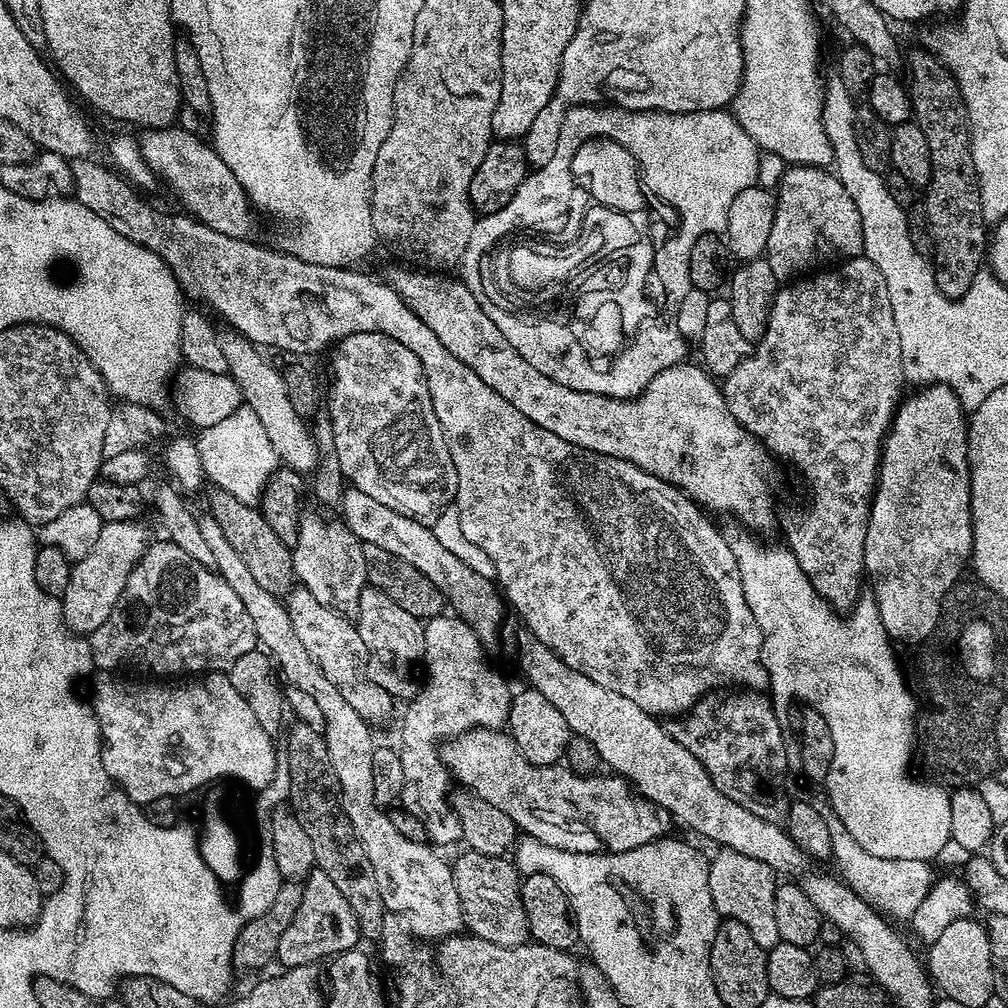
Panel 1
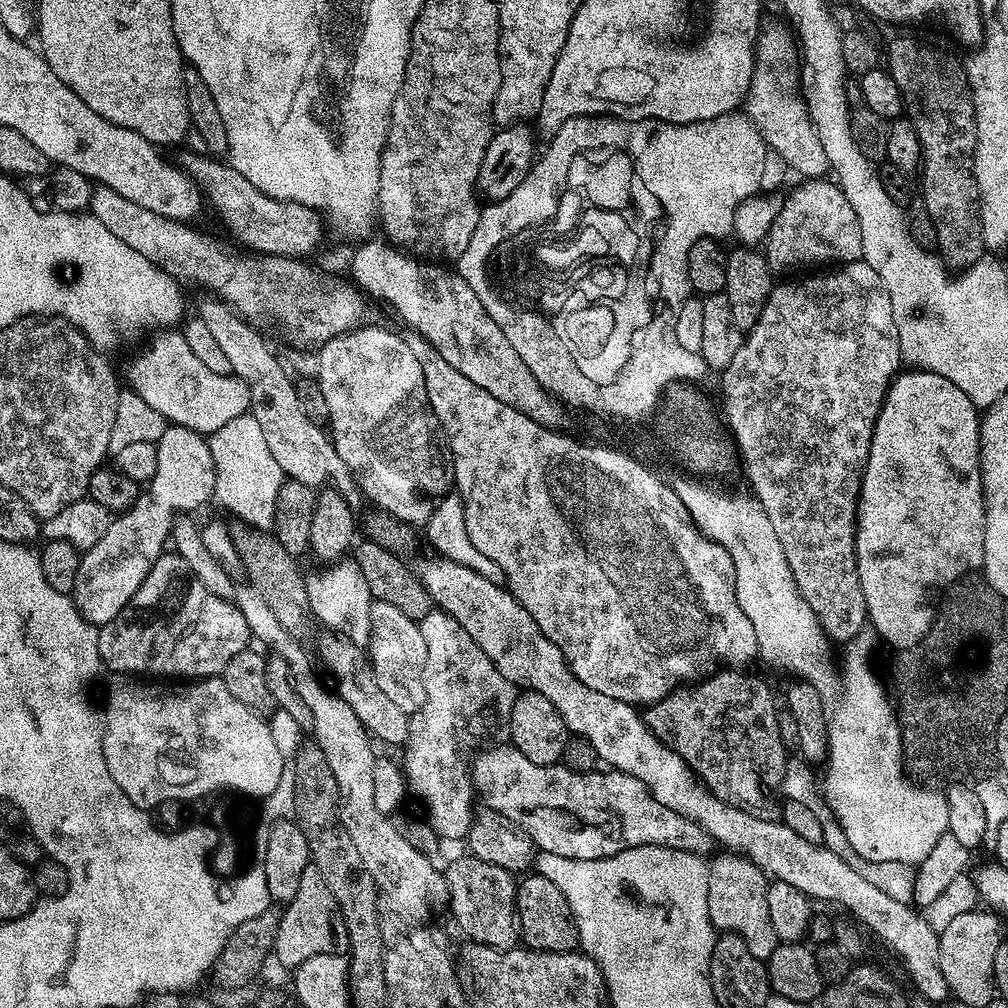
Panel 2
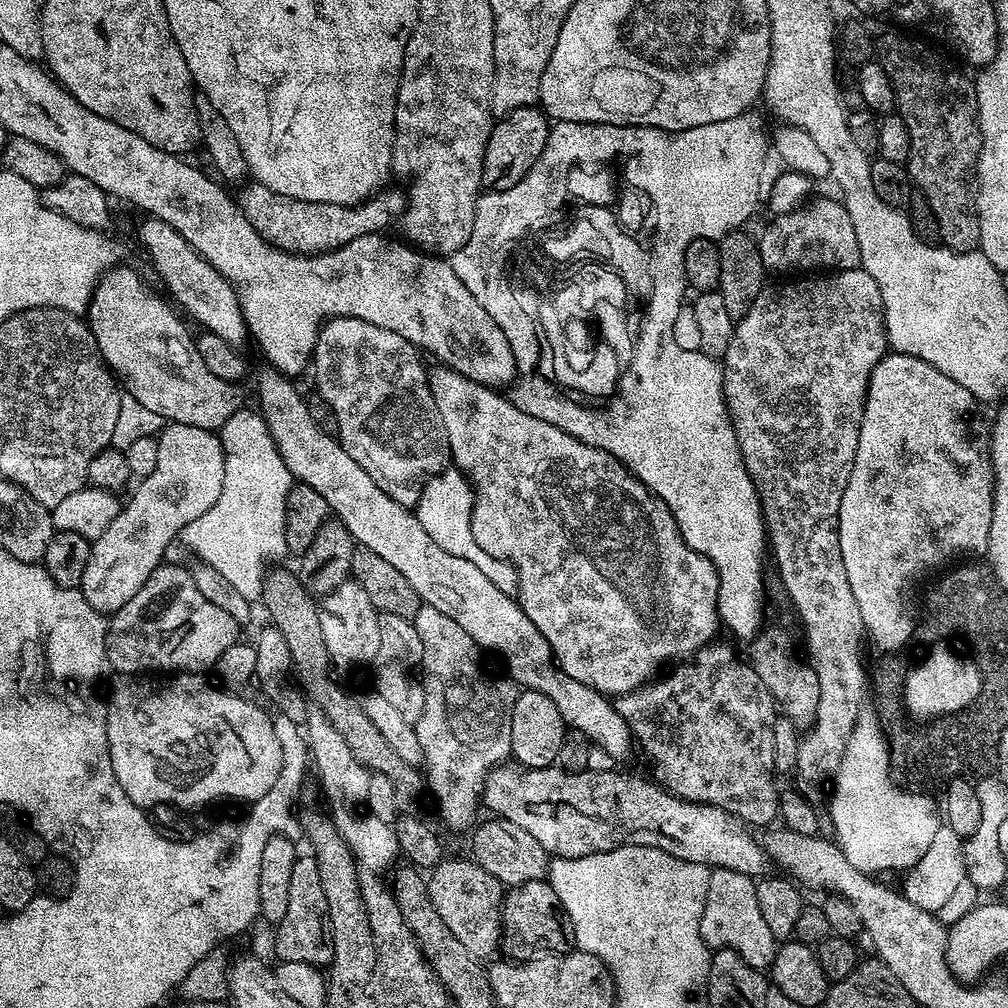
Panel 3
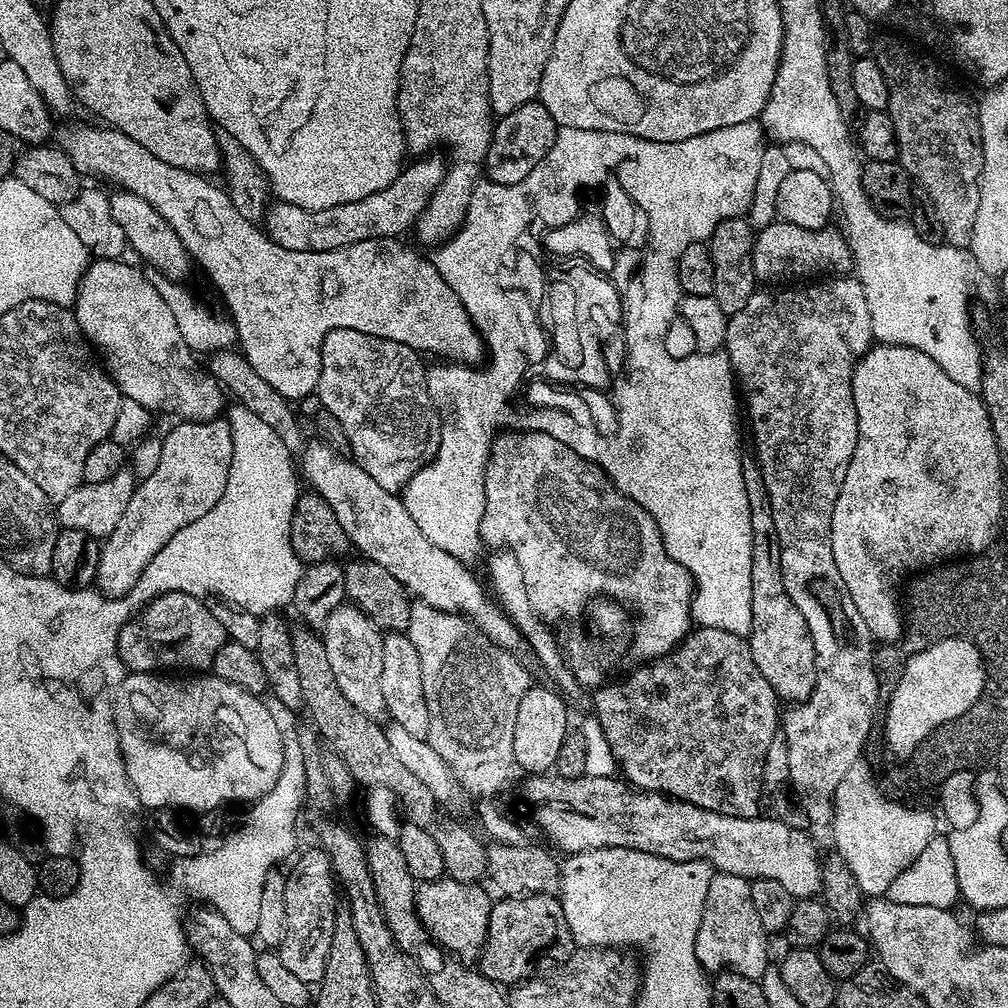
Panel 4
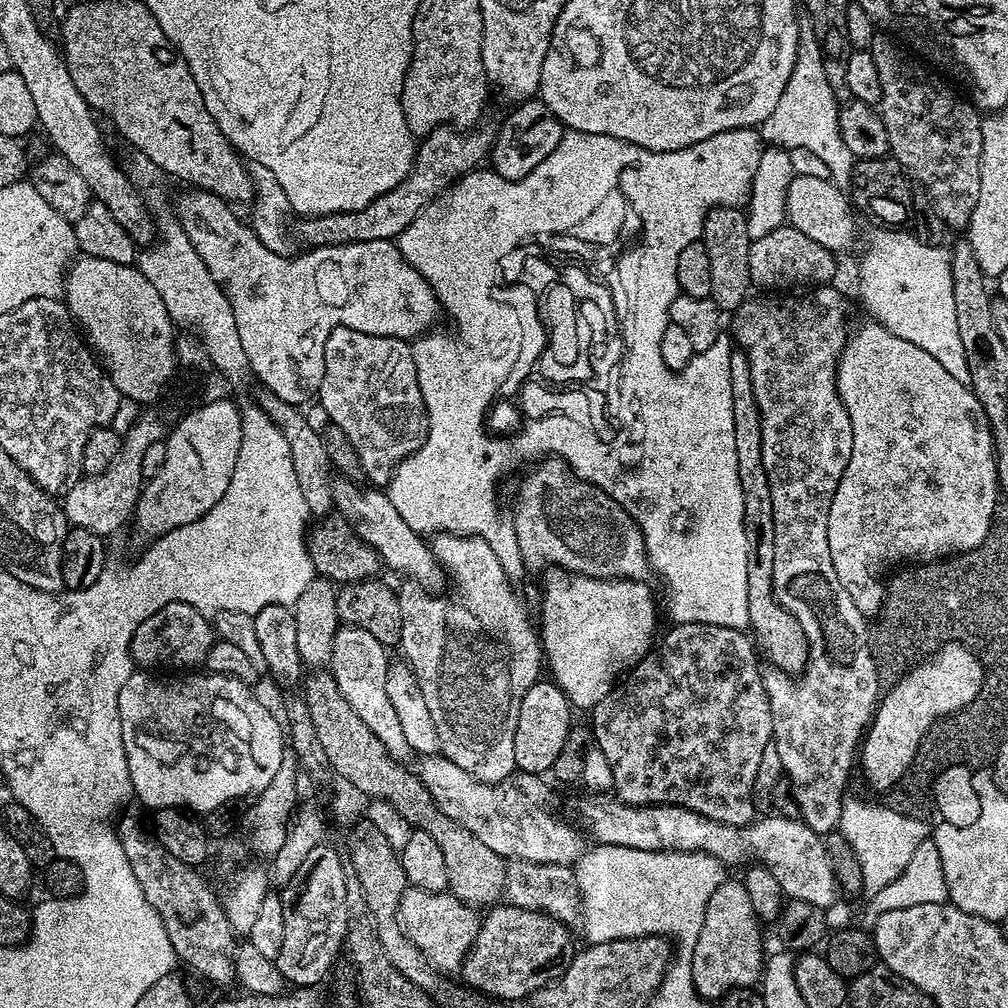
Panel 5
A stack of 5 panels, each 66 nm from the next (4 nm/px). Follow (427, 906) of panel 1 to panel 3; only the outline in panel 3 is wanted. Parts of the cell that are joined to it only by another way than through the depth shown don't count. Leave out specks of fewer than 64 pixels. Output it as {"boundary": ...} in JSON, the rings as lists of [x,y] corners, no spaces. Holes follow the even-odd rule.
{"boundary":[[[315,706],[308,710],[306,739],[311,763],[316,763],[316,772],[320,775],[318,784],[322,789],[323,799],[324,796],[328,799],[327,807],[338,834],[342,834],[346,846],[356,857],[361,869],[377,874],[384,874],[384,871],[387,873],[397,863],[395,860],[400,856],[400,847],[393,825],[382,822],[382,818],[366,814],[370,794],[368,769],[362,766],[362,762],[358,762],[358,758],[354,758],[354,750],[350,750],[350,746],[346,746],[346,738],[342,738],[342,734],[334,730],[334,722],[330,722],[322,709]]]}

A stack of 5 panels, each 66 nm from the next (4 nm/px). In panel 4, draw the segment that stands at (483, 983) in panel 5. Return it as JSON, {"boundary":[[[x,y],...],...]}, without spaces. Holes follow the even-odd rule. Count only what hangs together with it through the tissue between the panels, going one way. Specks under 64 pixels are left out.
{"boundary":[[[535,892],[533,896],[504,896],[490,910],[488,939],[478,957],[478,970],[495,984],[515,986],[537,975],[539,968],[536,967],[547,960],[569,960],[577,947],[555,895]]]}

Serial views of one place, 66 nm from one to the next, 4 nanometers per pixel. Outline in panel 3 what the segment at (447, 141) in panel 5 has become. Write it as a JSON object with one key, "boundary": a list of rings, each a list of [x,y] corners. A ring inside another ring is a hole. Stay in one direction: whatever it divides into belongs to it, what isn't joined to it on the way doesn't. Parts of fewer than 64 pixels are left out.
{"boundary":[[[252,182],[245,190],[244,197],[239,197],[238,203],[242,214],[258,230],[258,234],[267,244],[274,245],[283,252],[293,252],[295,256],[318,256],[322,252],[336,252],[342,246],[354,242],[354,238],[374,236],[388,230],[392,223],[399,221],[404,215],[406,196],[393,186],[385,187],[374,196],[368,197],[361,204],[331,204],[330,202],[306,202],[298,198],[290,198],[286,194],[278,194],[266,186]]]}

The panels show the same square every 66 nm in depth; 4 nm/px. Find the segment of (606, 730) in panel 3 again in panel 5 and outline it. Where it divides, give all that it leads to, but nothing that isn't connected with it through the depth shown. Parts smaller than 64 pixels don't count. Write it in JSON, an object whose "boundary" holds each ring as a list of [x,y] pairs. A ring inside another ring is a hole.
{"boundary":[[[340,478],[332,485],[332,502],[335,511],[343,516],[352,529],[370,545],[385,565],[388,564],[396,572],[401,572],[409,581],[421,584],[425,590],[440,590],[446,584],[446,572],[436,561],[429,541],[410,526],[406,526],[402,514],[394,510],[394,502],[390,502],[387,491],[375,487],[359,488],[355,480]]]}

